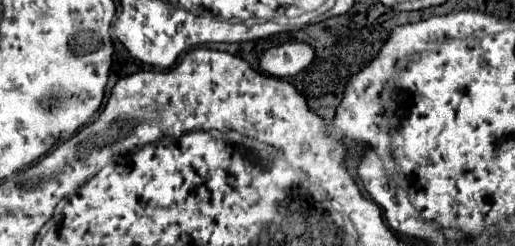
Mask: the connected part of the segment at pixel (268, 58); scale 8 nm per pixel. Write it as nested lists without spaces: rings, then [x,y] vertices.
[[[287,42],[265,50],[259,56],[259,68],[269,76],[285,78],[307,68],[313,62],[313,58],[315,58],[313,46],[305,42]]]

